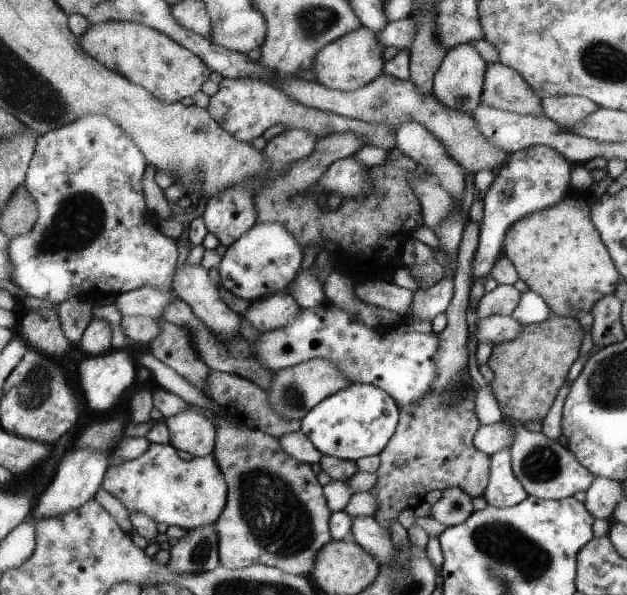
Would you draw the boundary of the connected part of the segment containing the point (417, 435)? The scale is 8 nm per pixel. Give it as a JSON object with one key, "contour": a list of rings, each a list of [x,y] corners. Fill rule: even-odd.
{"contour":[[[470,223],[465,228],[461,246],[458,251],[458,268],[454,281],[456,290],[454,300],[450,308],[446,310],[448,314],[448,328],[439,334],[441,347],[438,348],[438,380],[434,382],[434,392],[422,400],[422,404],[414,404],[410,408],[402,408],[401,420],[397,432],[392,436],[390,443],[382,450],[379,455],[382,458],[382,466],[378,468],[378,484],[372,488],[370,495],[376,500],[376,508],[373,510],[374,517],[382,528],[390,529],[390,526],[397,522],[400,512],[406,509],[415,509],[424,503],[424,496],[431,490],[441,489],[443,492],[448,488],[459,487],[468,492],[473,498],[485,497],[486,490],[490,485],[490,455],[478,450],[474,444],[474,436],[477,436],[478,430],[483,426],[477,416],[477,410],[474,406],[476,400],[476,384],[470,384],[470,334],[468,334],[468,320],[466,320],[466,310],[470,306],[470,290],[473,287],[473,260],[477,255],[477,248],[481,241],[482,225]],[[462,380],[468,380],[470,386],[462,386]]]}

